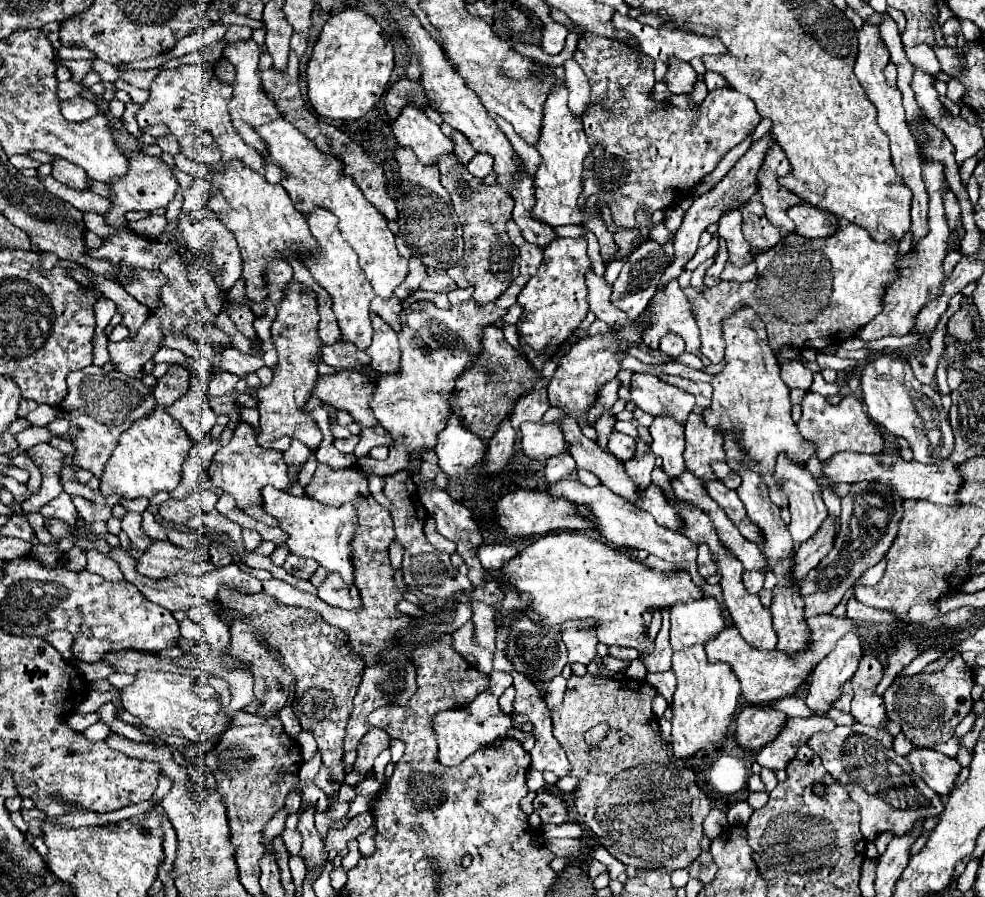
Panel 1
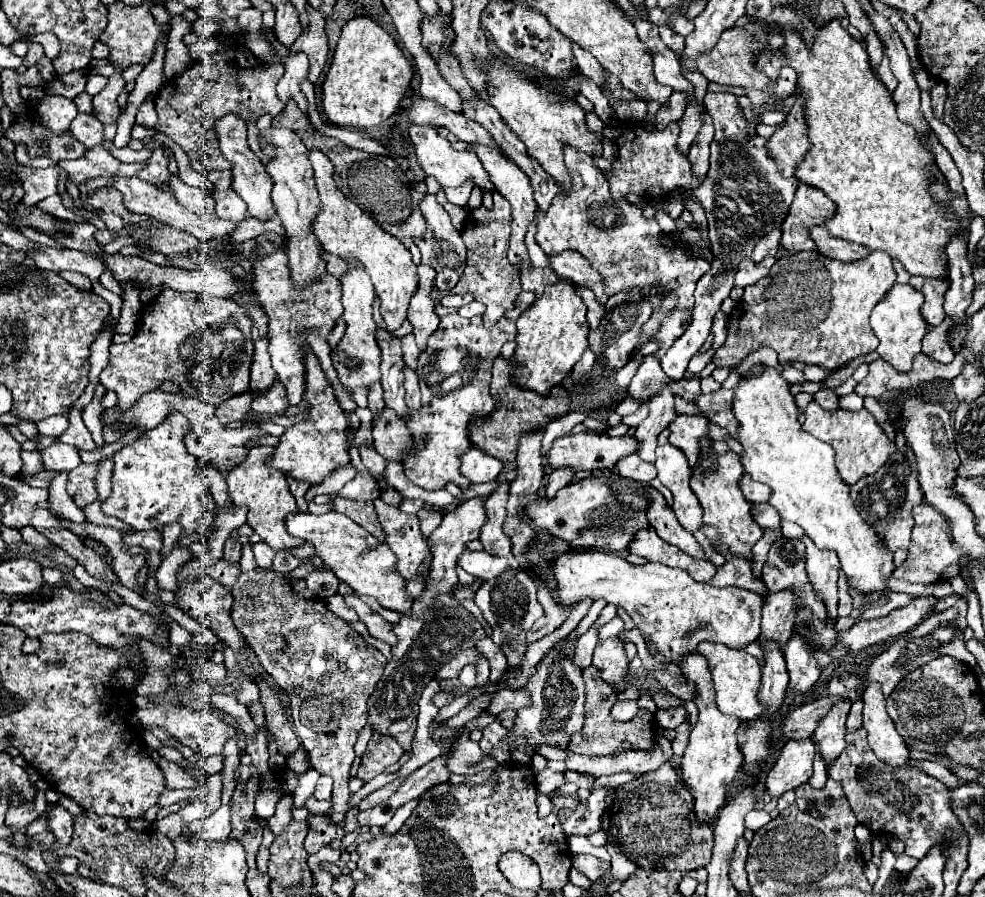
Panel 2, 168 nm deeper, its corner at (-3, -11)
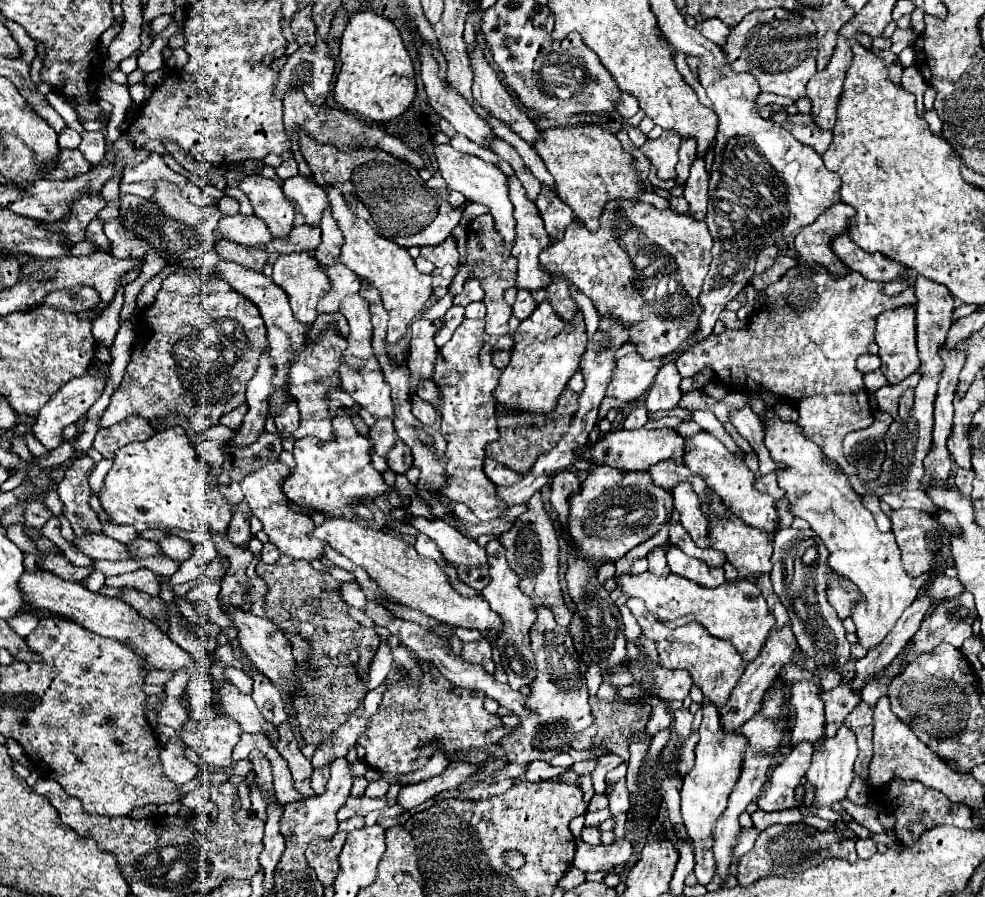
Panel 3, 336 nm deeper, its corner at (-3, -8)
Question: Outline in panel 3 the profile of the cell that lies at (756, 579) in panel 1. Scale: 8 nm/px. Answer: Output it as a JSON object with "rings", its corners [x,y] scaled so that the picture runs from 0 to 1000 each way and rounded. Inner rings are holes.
{"rings":[[[653,638],[649,642],[632,640],[630,644],[626,644],[626,651],[630,653],[632,662],[651,667],[659,682],[663,682],[665,689],[669,689],[675,698],[685,700],[699,693],[710,693],[726,711],[740,713],[748,722],[756,740],[769,734],[771,725],[775,722],[783,702],[787,700],[787,687],[781,682],[773,658],[760,647],[736,649],[728,656],[710,656],[706,649],[685,640],[679,640],[675,644]]]}

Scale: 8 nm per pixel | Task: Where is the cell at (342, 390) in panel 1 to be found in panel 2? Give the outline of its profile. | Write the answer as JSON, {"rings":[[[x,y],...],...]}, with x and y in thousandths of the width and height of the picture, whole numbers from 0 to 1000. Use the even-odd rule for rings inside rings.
{"rings":[[[393,454],[379,465],[377,485],[381,503],[395,514],[407,514],[409,505],[413,505],[419,494],[409,467]]]}

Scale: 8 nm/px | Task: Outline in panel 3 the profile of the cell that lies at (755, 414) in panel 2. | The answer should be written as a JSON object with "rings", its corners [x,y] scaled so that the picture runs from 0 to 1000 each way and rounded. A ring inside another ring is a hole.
{"rings":[[[781,457],[775,468],[779,470],[777,495],[783,504],[783,511],[799,517],[799,524],[789,526],[789,537],[799,548],[803,569],[807,575],[817,577],[825,593],[831,595],[844,615],[842,631],[858,647],[868,651],[878,664],[878,669],[868,676],[864,689],[870,698],[872,718],[884,725],[896,716],[917,680],[931,667],[933,656],[941,649],[941,640],[923,642],[917,635],[909,598],[905,593],[894,595],[890,591],[886,573],[874,562],[874,555],[864,544],[860,531],[836,515],[836,502],[823,493],[807,470],[791,468],[785,457]]]}

